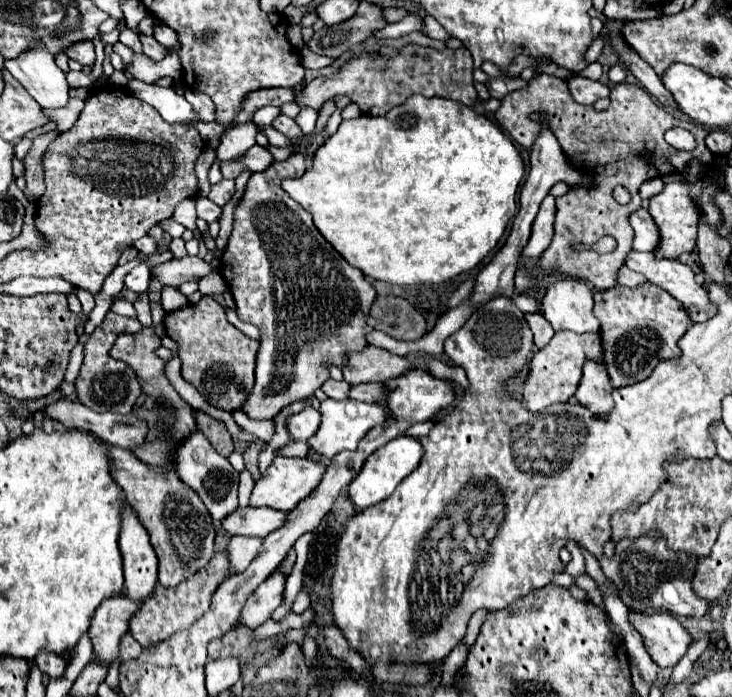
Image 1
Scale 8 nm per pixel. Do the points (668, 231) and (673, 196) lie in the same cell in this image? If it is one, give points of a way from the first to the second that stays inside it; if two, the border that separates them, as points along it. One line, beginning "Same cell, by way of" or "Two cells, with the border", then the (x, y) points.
Same cell, by way of (669, 214)

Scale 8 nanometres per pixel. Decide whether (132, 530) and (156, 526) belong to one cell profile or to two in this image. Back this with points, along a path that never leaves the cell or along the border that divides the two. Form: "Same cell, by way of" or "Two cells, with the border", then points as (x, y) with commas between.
Two cells, with the border (124, 502), (127, 502), (135, 510), (139, 521), (150, 535), (150, 542), (158, 559), (158, 572), (156, 576), (158, 584)

